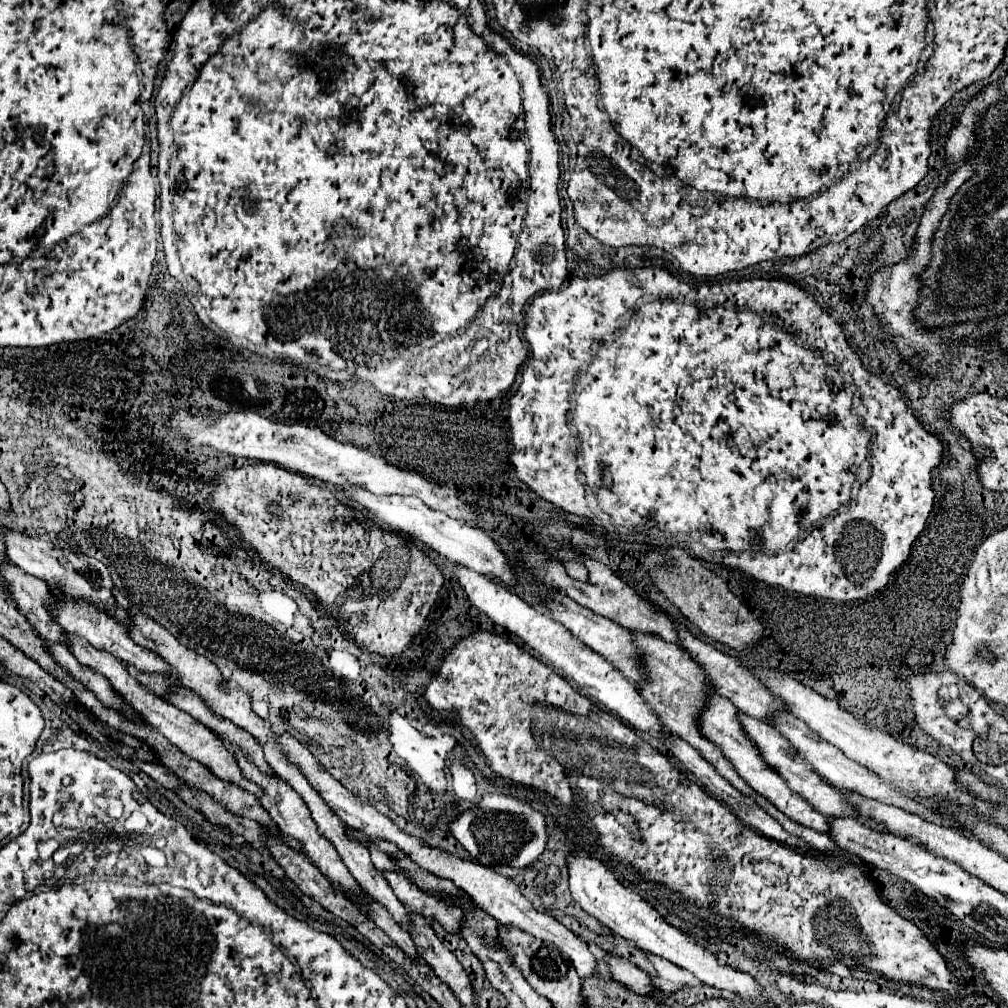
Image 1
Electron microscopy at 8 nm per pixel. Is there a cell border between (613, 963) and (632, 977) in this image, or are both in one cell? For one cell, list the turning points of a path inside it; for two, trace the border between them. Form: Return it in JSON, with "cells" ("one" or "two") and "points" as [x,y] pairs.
{"cells":"one","points":[[623,972]]}

